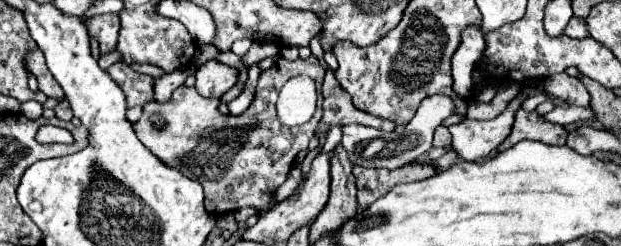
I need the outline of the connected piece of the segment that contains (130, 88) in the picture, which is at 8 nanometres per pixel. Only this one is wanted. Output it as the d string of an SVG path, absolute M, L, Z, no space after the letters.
M125 63L111 65L107 69L107 73L123 89L123 93L127 97L127 107L143 107L145 103L155 101L155 93L153 93L155 79L153 77L137 73Z

